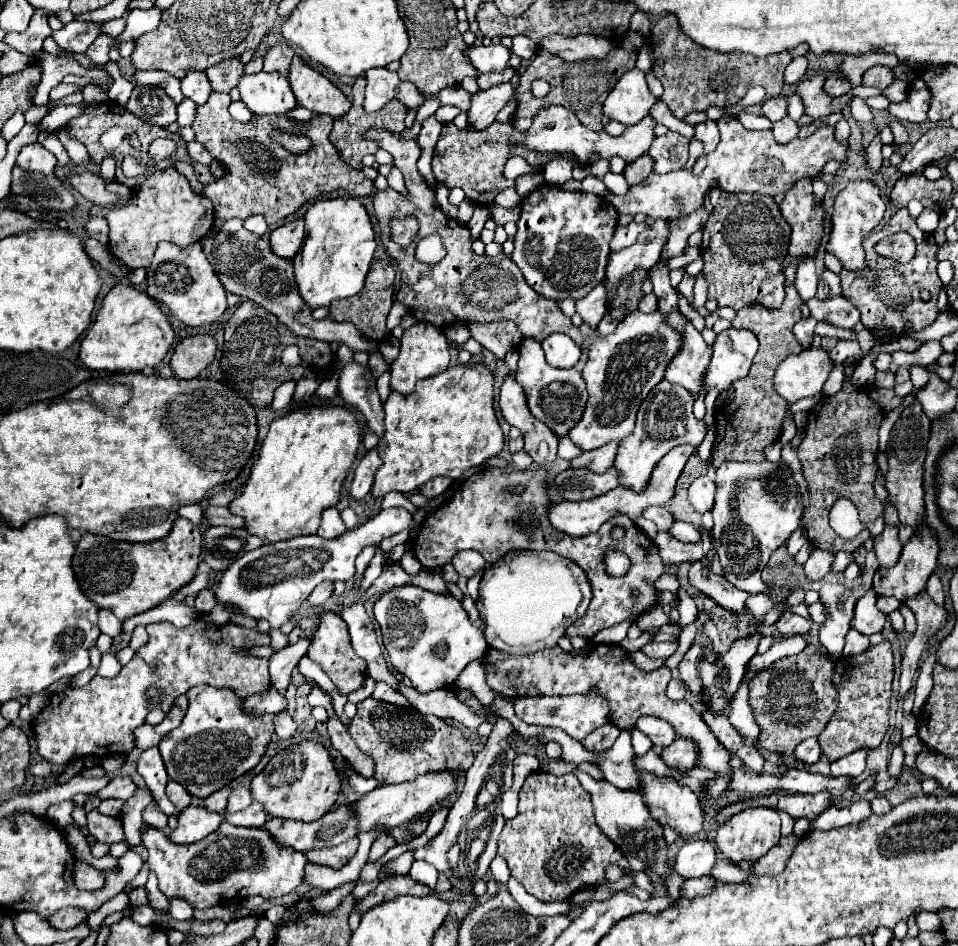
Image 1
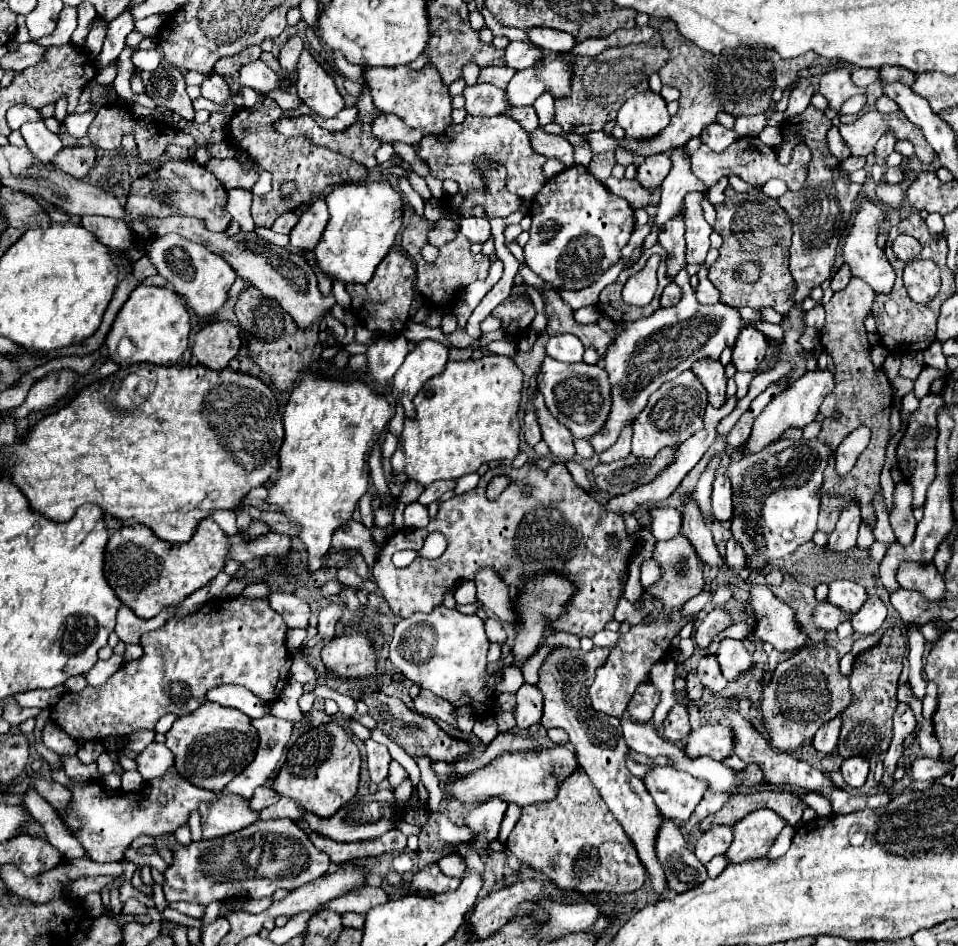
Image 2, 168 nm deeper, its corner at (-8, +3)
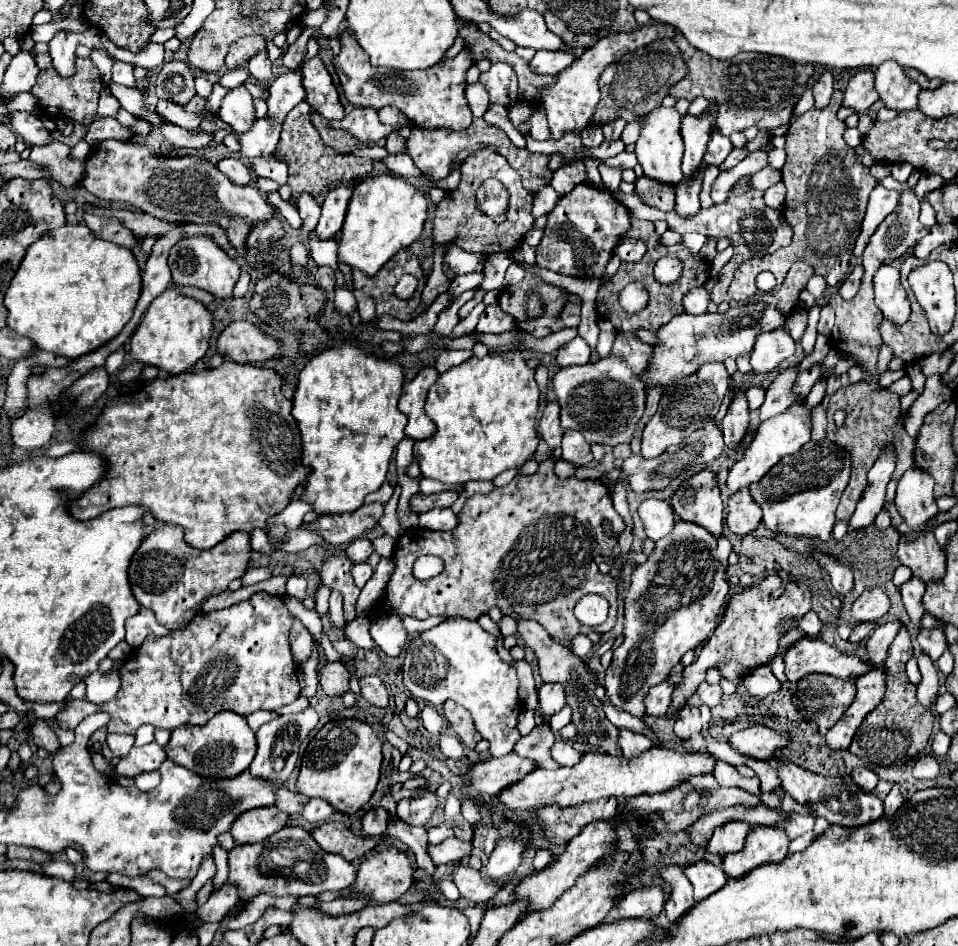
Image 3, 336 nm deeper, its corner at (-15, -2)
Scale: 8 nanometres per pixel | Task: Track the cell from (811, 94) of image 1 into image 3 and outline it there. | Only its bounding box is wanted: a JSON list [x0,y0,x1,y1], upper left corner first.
[844,70,880,112]

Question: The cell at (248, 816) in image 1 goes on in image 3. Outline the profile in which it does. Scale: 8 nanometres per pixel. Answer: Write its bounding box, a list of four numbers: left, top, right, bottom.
[302,798,336,826]

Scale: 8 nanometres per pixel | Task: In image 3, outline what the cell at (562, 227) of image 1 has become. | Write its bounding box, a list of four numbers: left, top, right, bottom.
[536,184,630,278]

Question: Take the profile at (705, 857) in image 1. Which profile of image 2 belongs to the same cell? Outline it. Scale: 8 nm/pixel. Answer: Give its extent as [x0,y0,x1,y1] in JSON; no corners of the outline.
[695,825,733,865]

